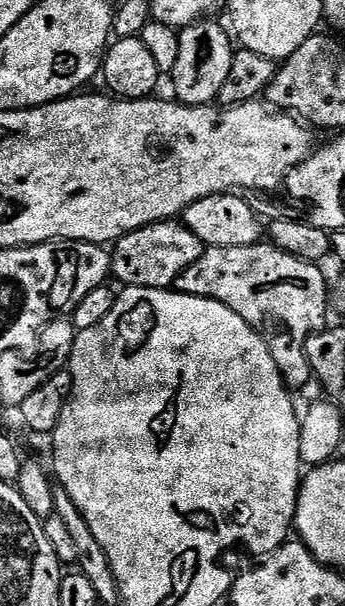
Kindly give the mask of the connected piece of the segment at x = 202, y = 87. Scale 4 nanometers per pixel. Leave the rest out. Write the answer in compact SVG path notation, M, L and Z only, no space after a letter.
M206 18L180 29L179 59L175 62L175 70L171 73L174 92L172 95L180 103L212 105L217 100L219 90L223 90L223 82L227 82L227 74L231 74L235 44L230 33L226 29L225 33L216 24L217 22L216 19Z

